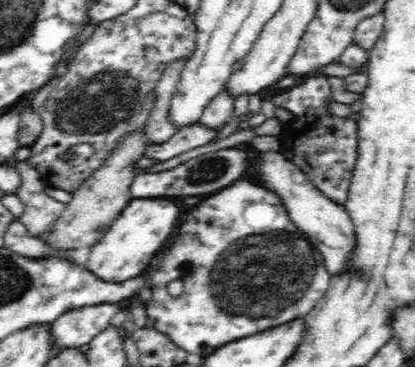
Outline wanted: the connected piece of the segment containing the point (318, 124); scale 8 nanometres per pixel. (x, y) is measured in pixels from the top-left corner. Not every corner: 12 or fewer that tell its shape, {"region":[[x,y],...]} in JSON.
{"region":[[328,77],[271,101],[293,115],[281,154],[346,203],[358,124],[328,112]]}

